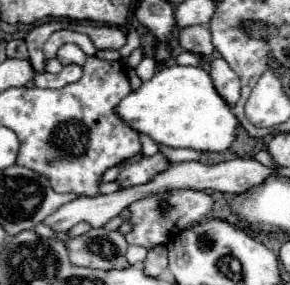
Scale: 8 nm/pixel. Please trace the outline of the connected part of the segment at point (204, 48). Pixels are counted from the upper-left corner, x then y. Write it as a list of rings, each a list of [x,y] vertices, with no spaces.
[[[194,25],[194,27],[180,29],[180,45],[186,51],[192,51],[192,53],[212,55],[214,53],[214,45],[212,45],[210,27],[208,25]]]

